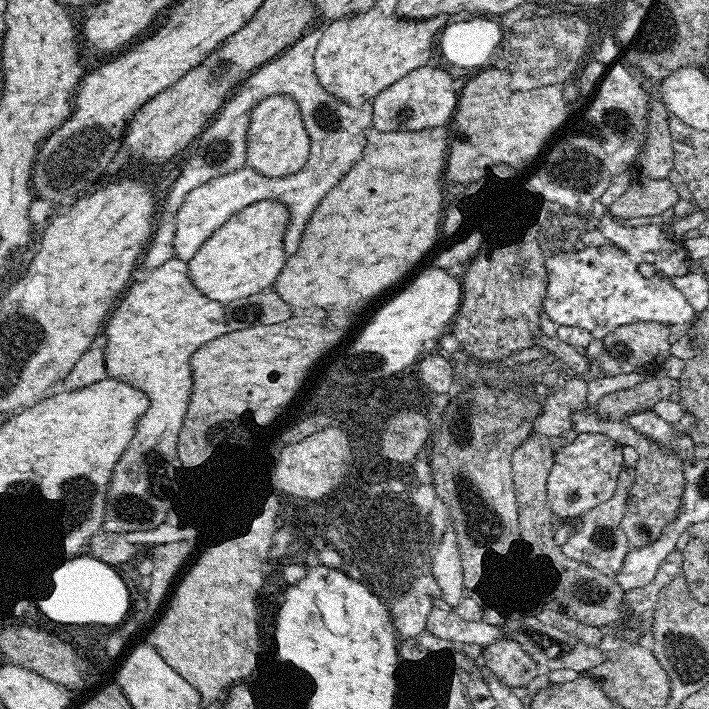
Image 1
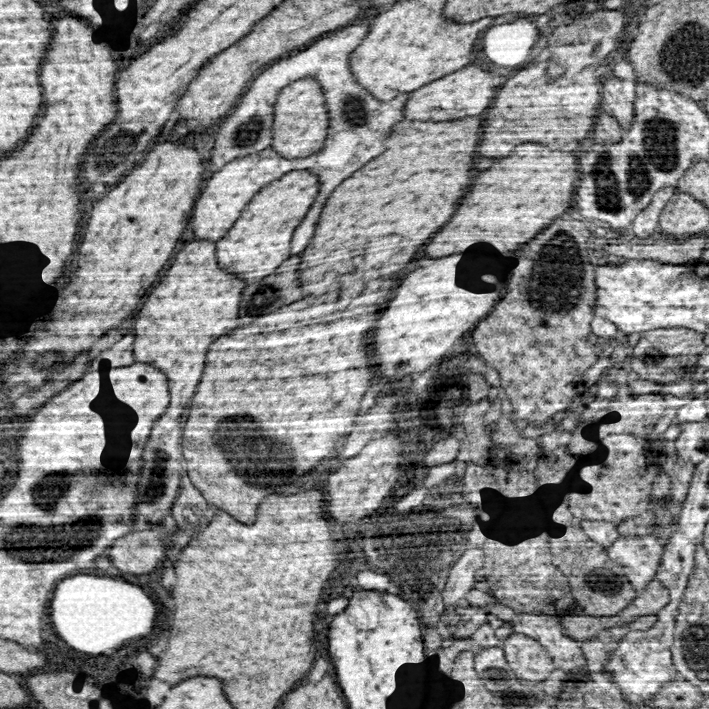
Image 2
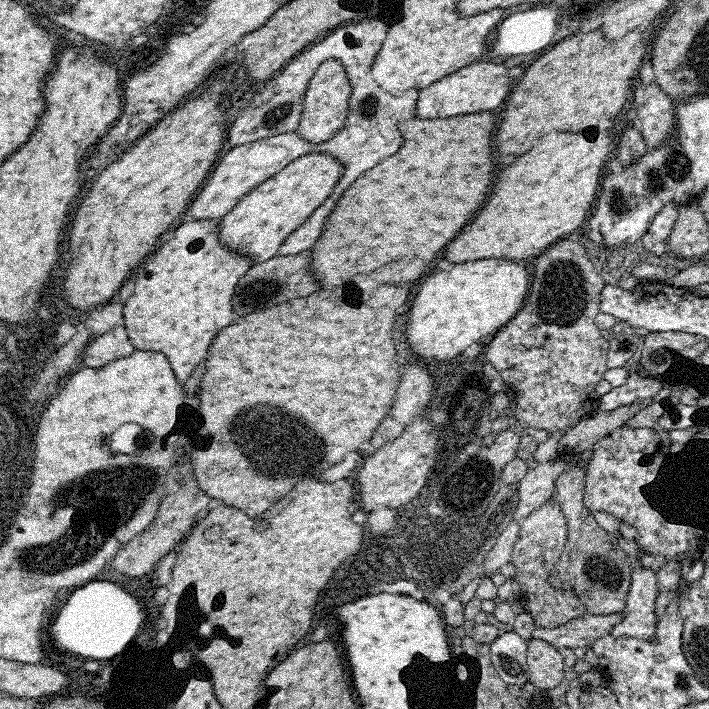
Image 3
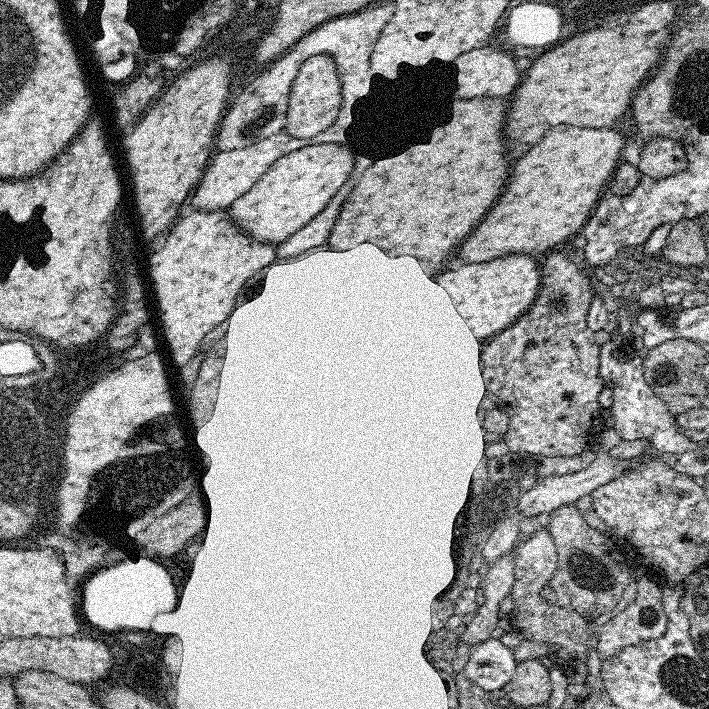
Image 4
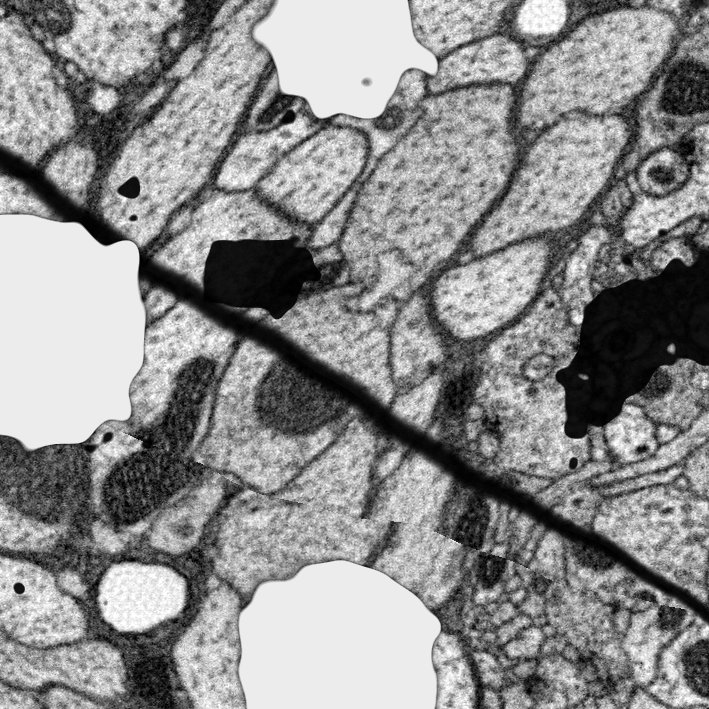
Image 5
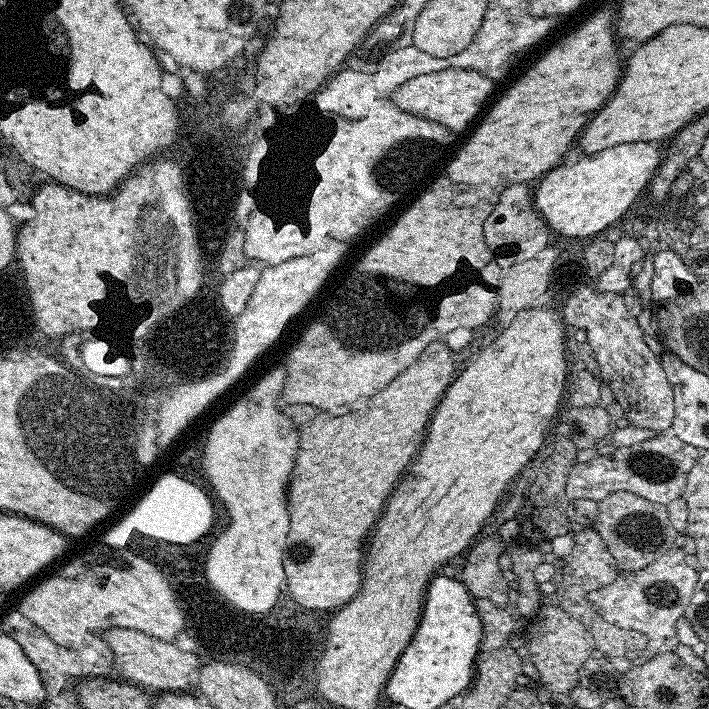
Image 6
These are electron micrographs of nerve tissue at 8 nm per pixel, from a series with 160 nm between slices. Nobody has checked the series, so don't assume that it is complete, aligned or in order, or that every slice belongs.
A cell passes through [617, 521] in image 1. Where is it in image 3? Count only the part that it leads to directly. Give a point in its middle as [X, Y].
[639, 617]

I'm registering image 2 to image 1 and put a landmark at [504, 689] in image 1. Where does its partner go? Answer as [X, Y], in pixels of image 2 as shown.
[520, 673]

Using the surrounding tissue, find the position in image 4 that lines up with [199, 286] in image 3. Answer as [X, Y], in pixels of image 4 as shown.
[191, 292]

